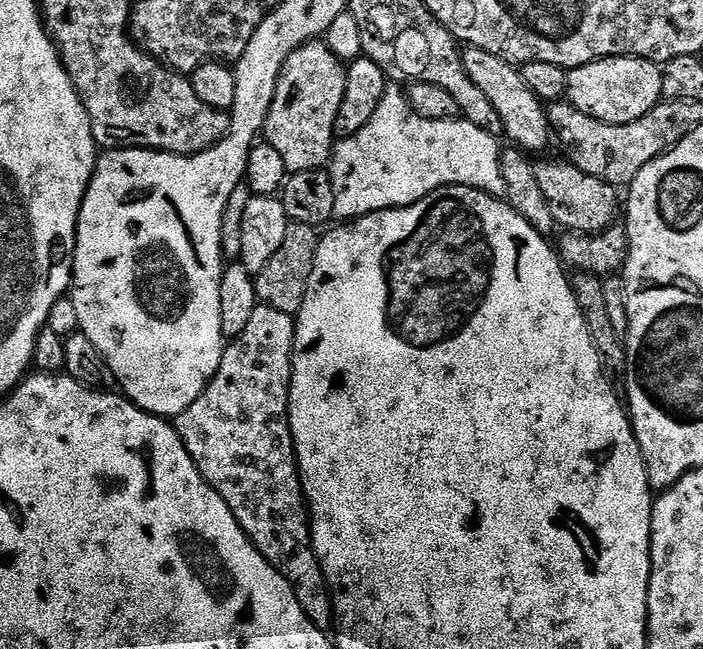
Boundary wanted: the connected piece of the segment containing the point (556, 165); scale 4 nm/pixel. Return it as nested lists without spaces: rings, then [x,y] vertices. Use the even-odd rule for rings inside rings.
[[[544,160],[535,165],[535,176],[538,190],[542,192],[548,207],[552,209],[557,225],[568,232],[586,232],[595,234],[605,230],[617,219],[616,207],[621,207],[618,189],[610,186],[605,180],[587,176],[572,164],[560,160]]]

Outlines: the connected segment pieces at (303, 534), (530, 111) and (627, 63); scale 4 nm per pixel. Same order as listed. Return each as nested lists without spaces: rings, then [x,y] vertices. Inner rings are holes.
[[[258,306],[254,310],[254,315],[250,318],[250,323],[246,326],[246,330],[242,330],[242,334],[238,334],[231,343],[225,347],[222,362],[218,366],[214,378],[206,386],[206,390],[184,413],[175,417],[174,427],[178,435],[182,438],[186,450],[194,462],[194,466],[202,474],[204,481],[221,496],[226,502],[226,506],[230,506],[234,518],[242,526],[244,533],[252,540],[253,546],[264,555],[266,562],[270,562],[270,566],[274,566],[274,570],[278,570],[278,574],[282,574],[282,578],[286,578],[290,581],[294,594],[306,614],[306,618],[310,618],[310,622],[314,622],[314,626],[318,626],[318,630],[331,633],[334,628],[332,597],[328,591],[327,584],[324,582],[324,572],[320,568],[316,551],[312,548],[310,513],[304,498],[304,488],[300,484],[300,473],[296,467],[296,448],[292,445],[292,431],[288,425],[288,388],[292,384],[292,347],[295,341],[296,321],[293,316],[290,314],[282,314],[282,310]]]
[[[465,47],[462,55],[464,69],[470,82],[474,82],[474,86],[478,86],[478,90],[482,90],[486,98],[490,98],[494,110],[498,110],[498,118],[502,118],[504,136],[512,139],[518,147],[525,148],[525,150],[520,149],[525,153],[542,151],[547,146],[548,140],[550,144],[548,113],[545,105],[522,82],[519,67],[515,64],[506,64],[494,54],[486,54],[486,50],[477,48]]]
[[[611,56],[586,66],[567,69],[567,103],[598,118],[603,124],[625,124],[642,118],[662,100],[662,68],[652,60],[637,56]]]

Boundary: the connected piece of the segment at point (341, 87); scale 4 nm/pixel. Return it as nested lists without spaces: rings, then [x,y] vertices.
[[[324,42],[304,44],[286,58],[262,136],[274,146],[289,173],[315,172],[331,161],[336,140],[334,118],[338,118],[342,94],[346,94],[347,73],[345,61],[338,59]]]

